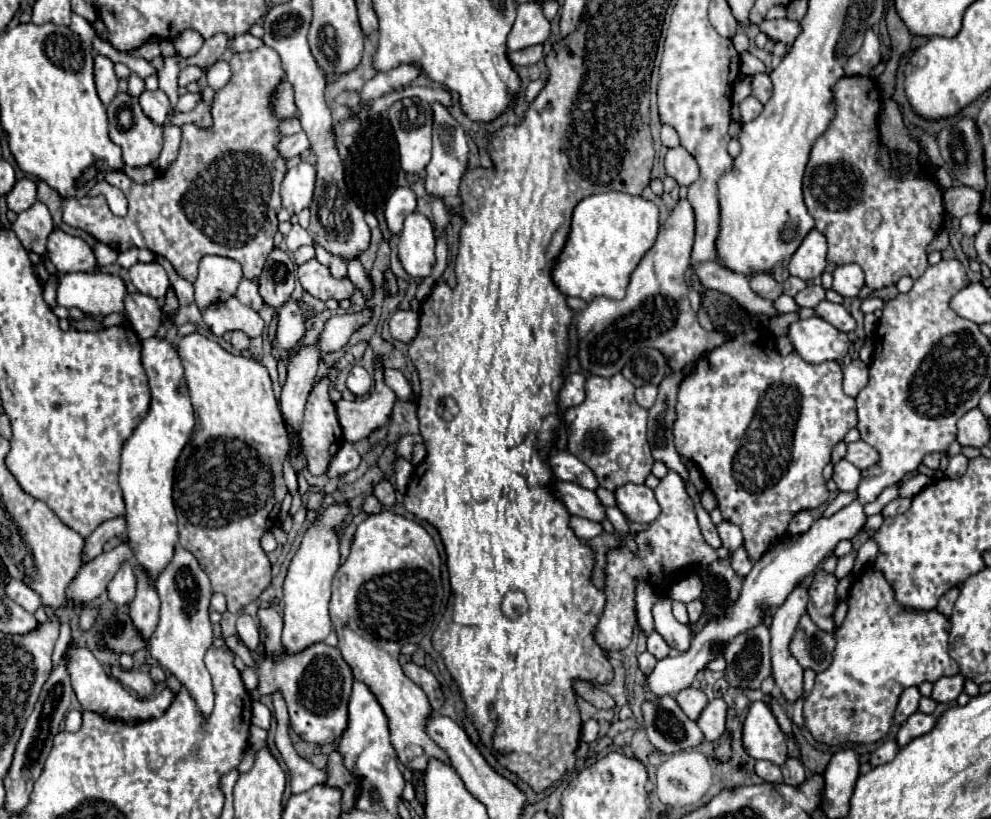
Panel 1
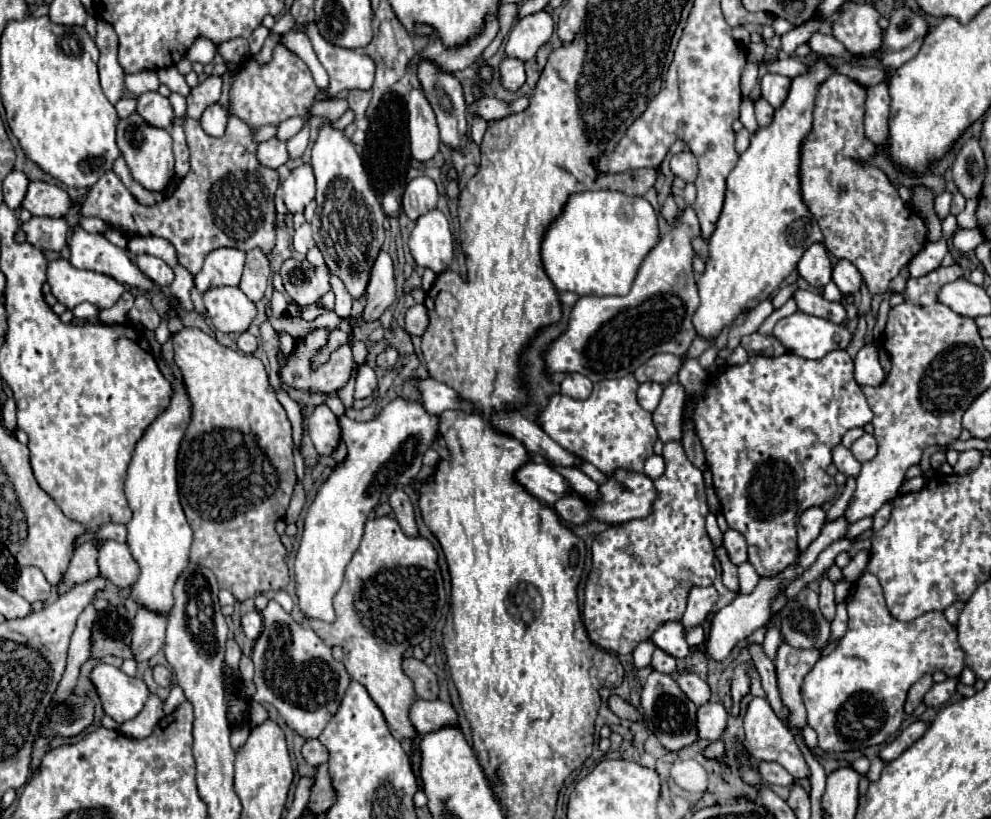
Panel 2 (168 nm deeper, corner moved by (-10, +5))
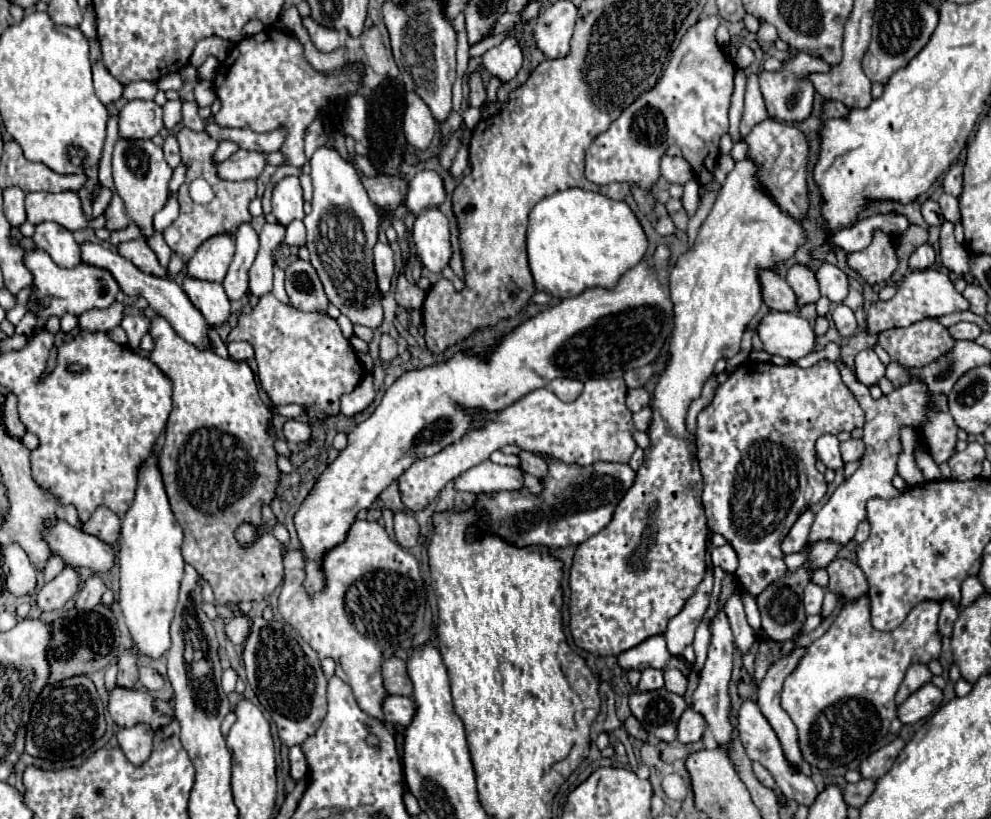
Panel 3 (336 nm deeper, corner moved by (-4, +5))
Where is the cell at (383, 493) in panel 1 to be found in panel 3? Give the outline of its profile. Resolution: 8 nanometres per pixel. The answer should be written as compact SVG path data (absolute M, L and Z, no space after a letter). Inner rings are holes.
M395 511L393 513L393 525L395 525L395 539L401 547L411 549L417 539L419 539L419 525L417 521L405 513L405 511Z

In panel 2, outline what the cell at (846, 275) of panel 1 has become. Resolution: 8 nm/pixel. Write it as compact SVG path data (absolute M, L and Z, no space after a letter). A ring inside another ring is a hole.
M841 259L833 267L833 283L839 287L843 295L853 295L861 287L861 273L857 271L857 267L853 267L853 263Z

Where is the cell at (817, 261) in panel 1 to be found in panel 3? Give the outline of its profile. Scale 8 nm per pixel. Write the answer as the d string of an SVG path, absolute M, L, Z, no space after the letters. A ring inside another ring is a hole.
M795 263L787 271L787 283L795 291L795 295L799 299L799 307L803 307L805 303L815 303L821 297L819 283L815 279L815 271L809 265Z

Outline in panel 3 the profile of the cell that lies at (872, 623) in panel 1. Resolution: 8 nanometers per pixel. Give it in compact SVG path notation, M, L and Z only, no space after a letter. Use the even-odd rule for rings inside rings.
M869 595L845 601L829 631L817 639L801 659L799 667L787 677L781 691L781 707L789 713L799 731L799 745L803 759L819 769L831 769L851 763L855 757L869 751L869 747L883 739L891 721L897 715L893 697L905 677L905 671L913 663L931 663L941 655L941 635L937 629L937 615L941 605L935 601L921 601L911 609L907 619L893 631L883 633L871 627L871 601Z

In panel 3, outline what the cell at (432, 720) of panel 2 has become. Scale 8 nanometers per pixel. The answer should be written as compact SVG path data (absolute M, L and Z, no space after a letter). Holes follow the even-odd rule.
M389 695L383 703L383 713L389 723L407 727L407 723L411 723L411 715L415 715L415 701L411 697Z

